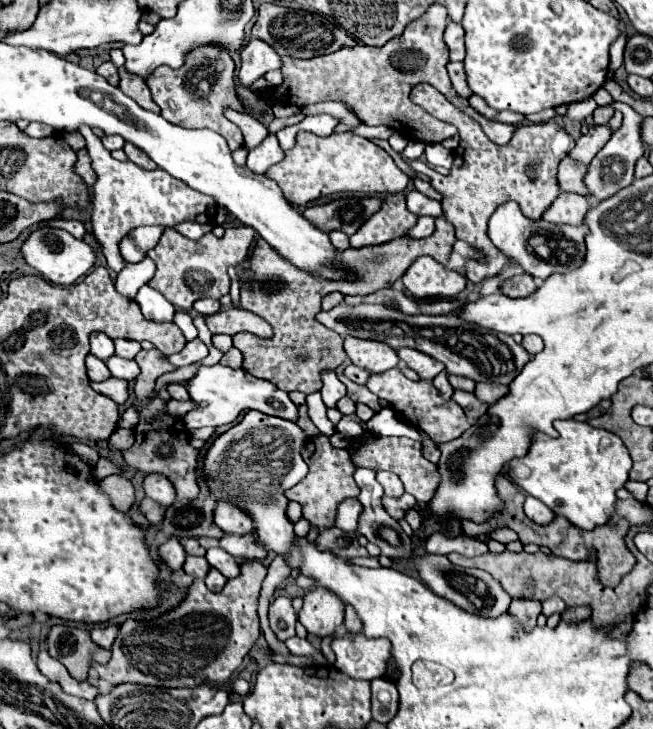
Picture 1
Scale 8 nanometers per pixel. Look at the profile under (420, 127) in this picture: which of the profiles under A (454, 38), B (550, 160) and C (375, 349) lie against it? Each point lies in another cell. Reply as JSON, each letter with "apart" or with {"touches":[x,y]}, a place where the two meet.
{"A":{"touches":[445,43]},"B":{"touches":[458,109]},"C":"apart"}

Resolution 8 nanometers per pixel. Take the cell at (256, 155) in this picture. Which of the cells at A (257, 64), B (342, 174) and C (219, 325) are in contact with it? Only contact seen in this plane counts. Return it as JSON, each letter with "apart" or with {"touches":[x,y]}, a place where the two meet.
{"A":"apart","B":{"touches":[276,163]},"C":"apart"}

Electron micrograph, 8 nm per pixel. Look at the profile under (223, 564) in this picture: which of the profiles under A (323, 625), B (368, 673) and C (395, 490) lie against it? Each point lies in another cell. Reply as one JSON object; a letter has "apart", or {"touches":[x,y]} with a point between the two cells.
{"A":"apart","B":"apart","C":"apart"}

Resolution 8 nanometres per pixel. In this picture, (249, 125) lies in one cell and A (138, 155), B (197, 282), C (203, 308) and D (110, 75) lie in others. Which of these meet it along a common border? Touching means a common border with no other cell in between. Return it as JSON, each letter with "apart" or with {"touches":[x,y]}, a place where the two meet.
{"A":"apart","B":"apart","C":"apart","D":"apart"}

